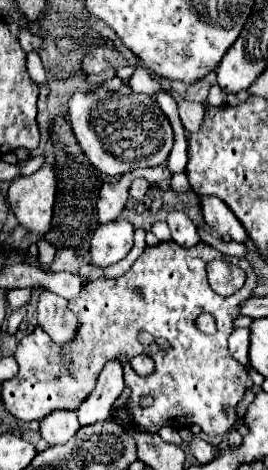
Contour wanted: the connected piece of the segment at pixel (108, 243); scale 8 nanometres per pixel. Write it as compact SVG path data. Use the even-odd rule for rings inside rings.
M116 220L110 224L98 226L98 230L92 236L90 264L98 268L108 268L120 262L132 248L132 234L134 234L134 228L126 220Z

